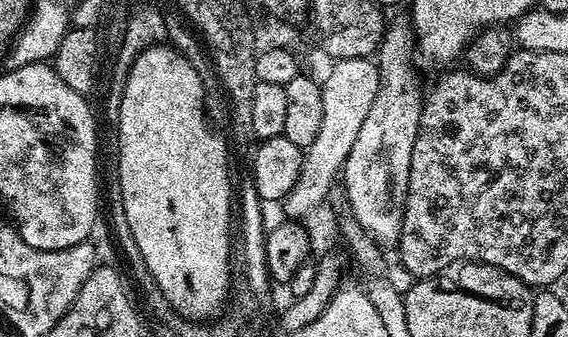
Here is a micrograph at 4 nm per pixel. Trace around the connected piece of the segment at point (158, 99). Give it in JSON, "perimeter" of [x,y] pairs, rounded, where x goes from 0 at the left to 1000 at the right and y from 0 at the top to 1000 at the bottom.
{"perimeter":[[[273,134],[250,151],[238,169],[236,190],[224,223],[206,365],[210,484],[204,549],[215,564],[211,588],[232,700],[239,709],[239,727],[246,733],[246,754],[261,792],[261,810],[268,810],[292,896],[299,899],[327,950],[363,953],[393,920],[391,896],[396,893],[398,861],[405,852],[405,472],[398,463],[396,418],[387,404],[377,401],[375,383],[363,368],[363,341],[356,332],[356,234],[349,226],[347,205],[317,154],[305,151],[296,136]]]}

